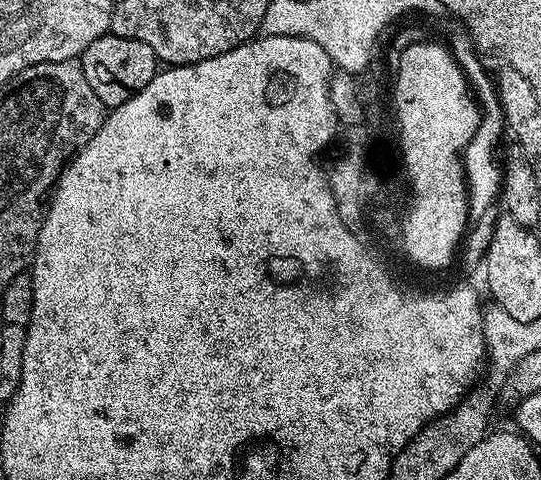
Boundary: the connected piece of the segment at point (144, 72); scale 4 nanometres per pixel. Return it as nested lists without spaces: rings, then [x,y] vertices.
[[[112,32],[96,39],[83,51],[80,60],[84,79],[88,79],[92,91],[96,91],[98,98],[107,107],[122,105],[132,99],[132,95],[144,91],[144,87],[148,87],[148,83],[152,83],[154,76],[160,72],[158,56],[152,47],[148,47],[148,43],[140,43],[140,39],[124,39]]]

